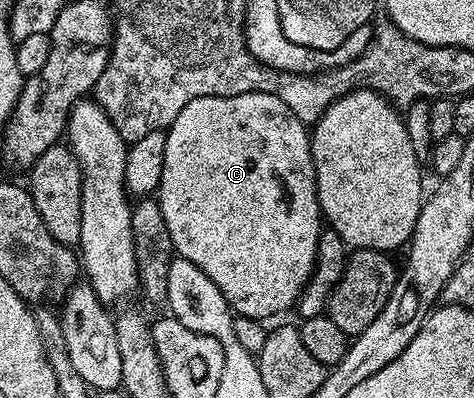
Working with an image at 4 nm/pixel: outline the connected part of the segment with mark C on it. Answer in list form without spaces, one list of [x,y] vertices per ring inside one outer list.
[[[247,93],[246,95],[202,95],[190,99],[182,111],[174,119],[174,123],[167,126],[168,138],[166,139],[166,155],[162,163],[162,179],[158,190],[158,202],[161,213],[165,217],[166,228],[170,233],[175,252],[201,268],[217,285],[218,290],[228,301],[228,306],[233,314],[241,317],[254,317],[257,319],[269,319],[275,313],[284,313],[288,308],[295,306],[300,299],[300,293],[308,276],[312,274],[312,268],[316,262],[318,251],[318,239],[322,228],[322,214],[318,195],[316,194],[316,172],[312,162],[312,142],[310,140],[309,126],[304,125],[278,99],[278,95],[269,93]]]

